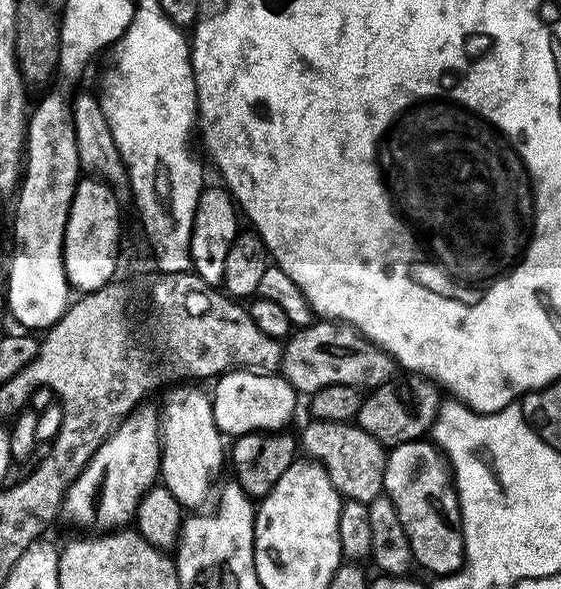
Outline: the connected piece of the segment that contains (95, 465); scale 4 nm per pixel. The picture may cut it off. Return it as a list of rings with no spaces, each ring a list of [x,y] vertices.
[[[147,404],[141,405],[112,431],[94,452],[81,474],[70,484],[64,498],[63,517],[68,517],[76,526],[85,526],[88,529],[85,531],[88,532],[95,530],[111,532],[117,528],[127,527],[135,519],[141,496],[157,481],[161,457],[162,447],[158,433],[157,411],[155,414]]]

